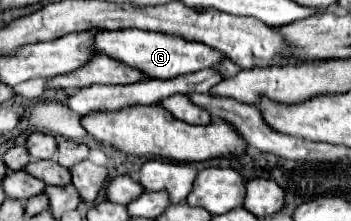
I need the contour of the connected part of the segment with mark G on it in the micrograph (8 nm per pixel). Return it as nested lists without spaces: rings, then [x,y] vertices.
[[[123,30],[123,32],[97,32],[93,36],[93,54],[105,54],[111,56],[139,72],[147,78],[175,78],[179,74],[189,74],[205,68],[213,68],[223,60],[219,52],[213,48],[199,44],[199,42],[187,42],[179,36],[169,36],[161,32],[143,32],[143,30]]]

